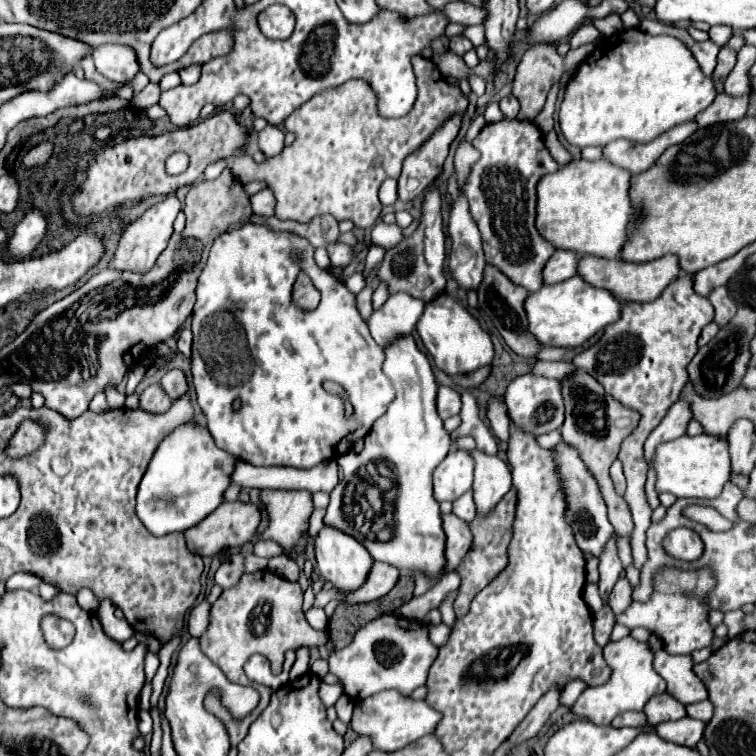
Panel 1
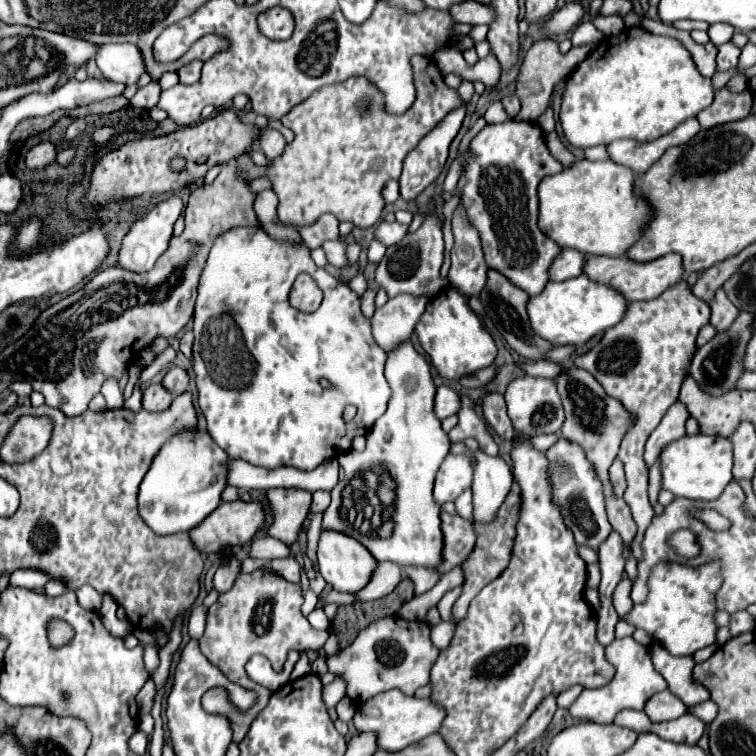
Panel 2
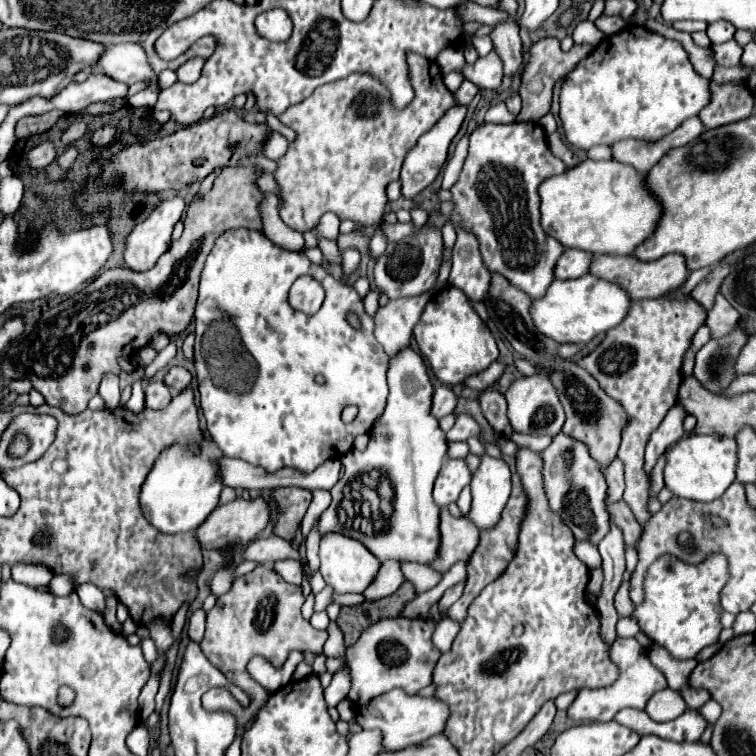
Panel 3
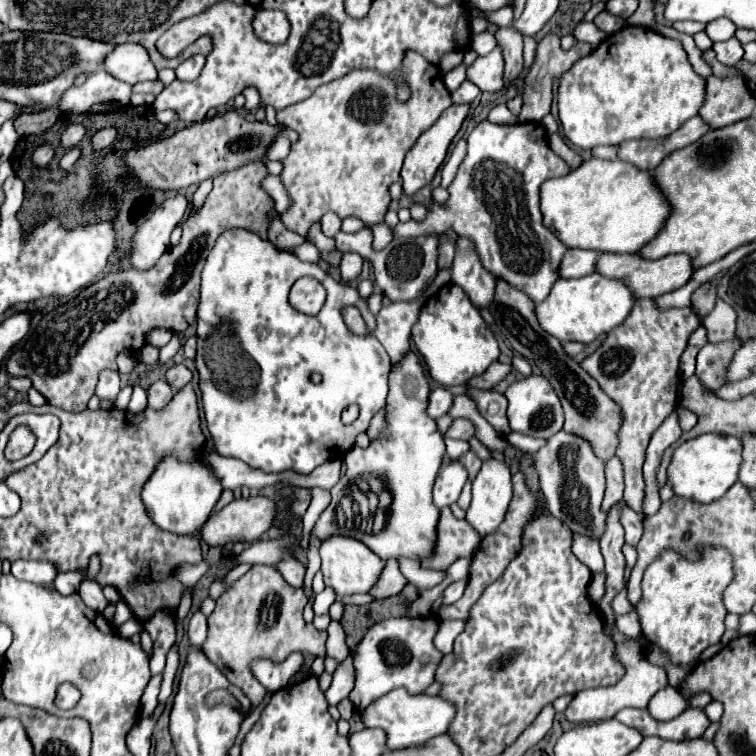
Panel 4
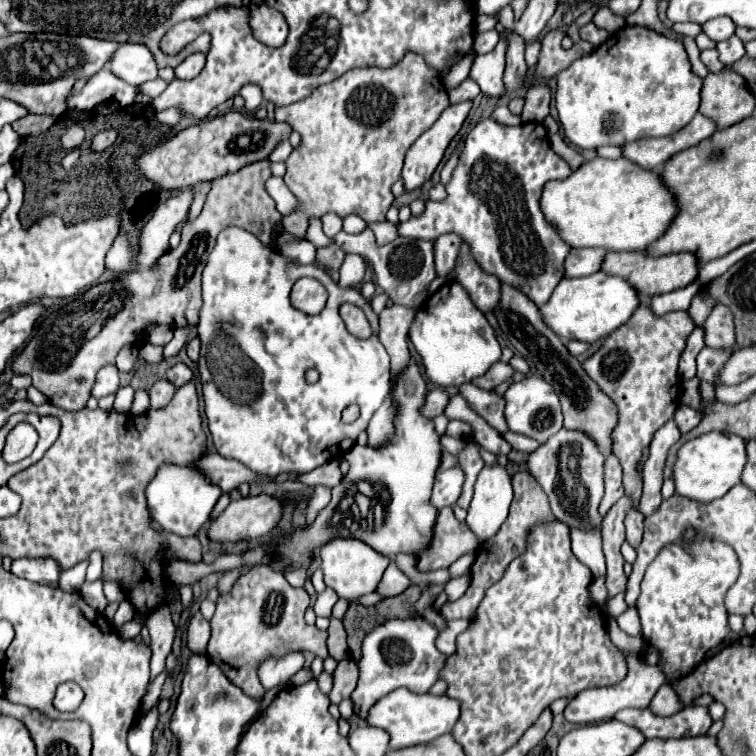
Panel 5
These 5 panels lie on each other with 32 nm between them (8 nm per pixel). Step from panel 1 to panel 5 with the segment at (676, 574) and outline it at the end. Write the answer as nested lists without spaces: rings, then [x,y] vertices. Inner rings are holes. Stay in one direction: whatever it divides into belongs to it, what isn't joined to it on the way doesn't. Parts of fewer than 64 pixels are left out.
[[[698,540],[688,546],[666,546],[660,556],[648,566],[642,580],[642,594],[638,598],[636,610],[642,622],[642,638],[660,650],[660,668],[666,672],[668,682],[674,674],[688,674],[698,662],[702,662],[706,650],[718,646],[728,634],[728,612],[724,608],[724,594],[738,578],[738,558],[736,552],[724,542]]]

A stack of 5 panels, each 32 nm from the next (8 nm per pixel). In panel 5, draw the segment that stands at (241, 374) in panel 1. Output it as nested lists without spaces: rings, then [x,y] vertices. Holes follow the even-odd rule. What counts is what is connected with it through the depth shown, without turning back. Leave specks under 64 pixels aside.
[[[232,226],[220,232],[202,272],[202,310],[198,320],[198,338],[202,342],[198,368],[204,410],[218,454],[240,460],[250,470],[268,476],[278,476],[282,472],[304,474],[328,460],[342,458],[354,446],[356,436],[366,430],[372,414],[390,392],[390,358],[376,332],[378,316],[356,288],[340,288],[330,274],[316,264],[298,264],[296,272],[296,266],[286,256],[282,256],[276,248],[262,244],[254,234],[242,228]],[[302,276],[316,278],[328,290],[328,302],[322,314],[308,316],[292,308],[286,294],[290,294],[294,282]],[[344,302],[362,308],[372,328],[370,338],[360,340],[346,330],[338,314],[338,308]],[[310,368],[320,372],[320,380],[316,384],[306,382],[304,374]],[[350,404],[360,406],[360,418],[352,424],[344,424],[340,414]]]

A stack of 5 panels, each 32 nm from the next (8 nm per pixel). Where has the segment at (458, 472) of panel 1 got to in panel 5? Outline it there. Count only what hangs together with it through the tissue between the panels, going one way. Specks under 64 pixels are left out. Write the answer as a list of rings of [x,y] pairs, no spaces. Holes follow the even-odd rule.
[[[460,466],[448,468],[448,470],[440,470],[436,474],[436,482],[434,482],[432,504],[438,510],[444,508],[444,506],[456,504],[460,492],[462,492],[462,484],[464,484],[464,470]]]

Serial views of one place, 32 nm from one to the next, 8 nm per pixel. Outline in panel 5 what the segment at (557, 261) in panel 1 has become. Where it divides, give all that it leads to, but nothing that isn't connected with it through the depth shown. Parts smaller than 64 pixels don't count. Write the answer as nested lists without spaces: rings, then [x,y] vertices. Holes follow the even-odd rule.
[[[572,248],[564,260],[564,276],[578,278],[598,272],[604,254],[606,250],[600,248]]]

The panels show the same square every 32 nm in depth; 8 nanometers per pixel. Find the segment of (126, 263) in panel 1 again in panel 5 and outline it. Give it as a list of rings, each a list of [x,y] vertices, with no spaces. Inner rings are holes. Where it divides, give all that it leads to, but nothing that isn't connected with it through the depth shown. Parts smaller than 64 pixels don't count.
[[[180,192],[156,208],[154,216],[140,228],[136,266],[150,268],[168,250],[168,238],[186,220],[192,198],[194,192]]]

